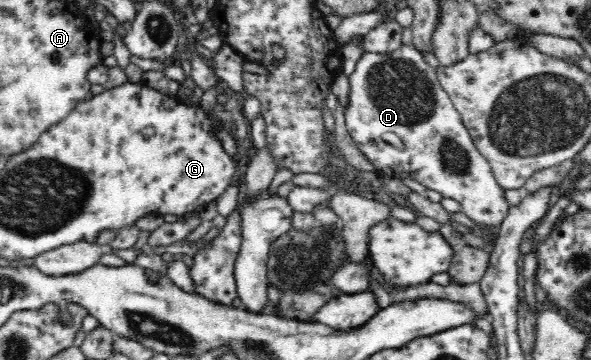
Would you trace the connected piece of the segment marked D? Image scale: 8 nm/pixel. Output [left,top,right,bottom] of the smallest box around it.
[345,45,511,232]

